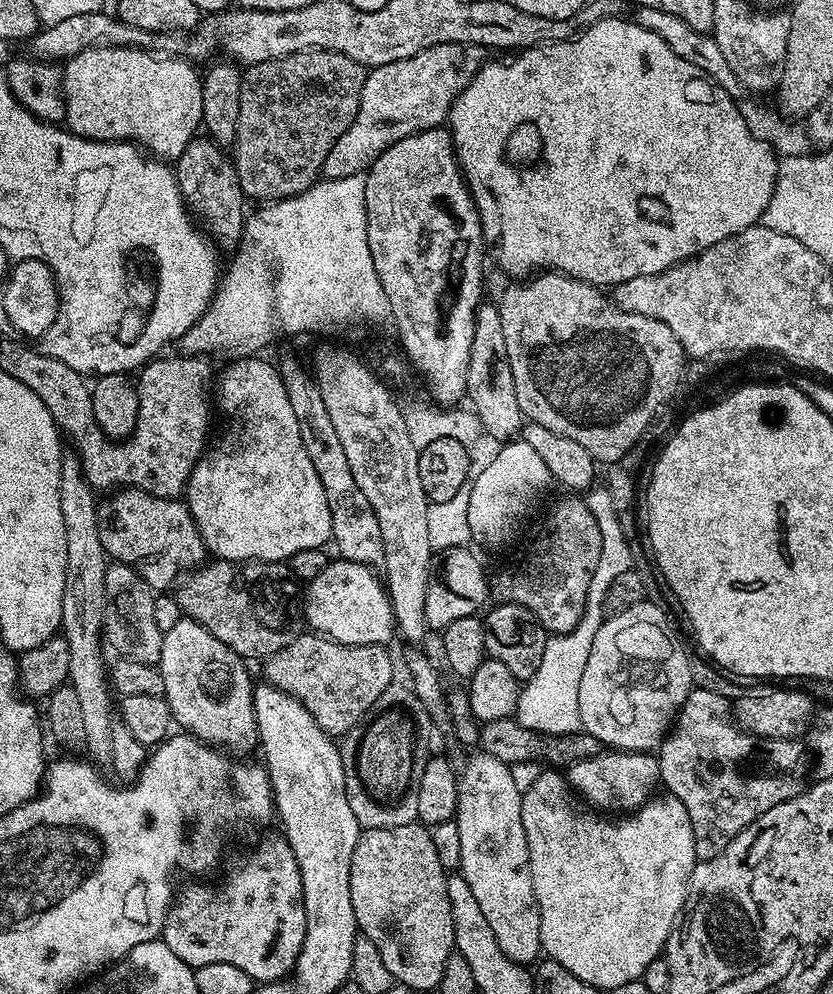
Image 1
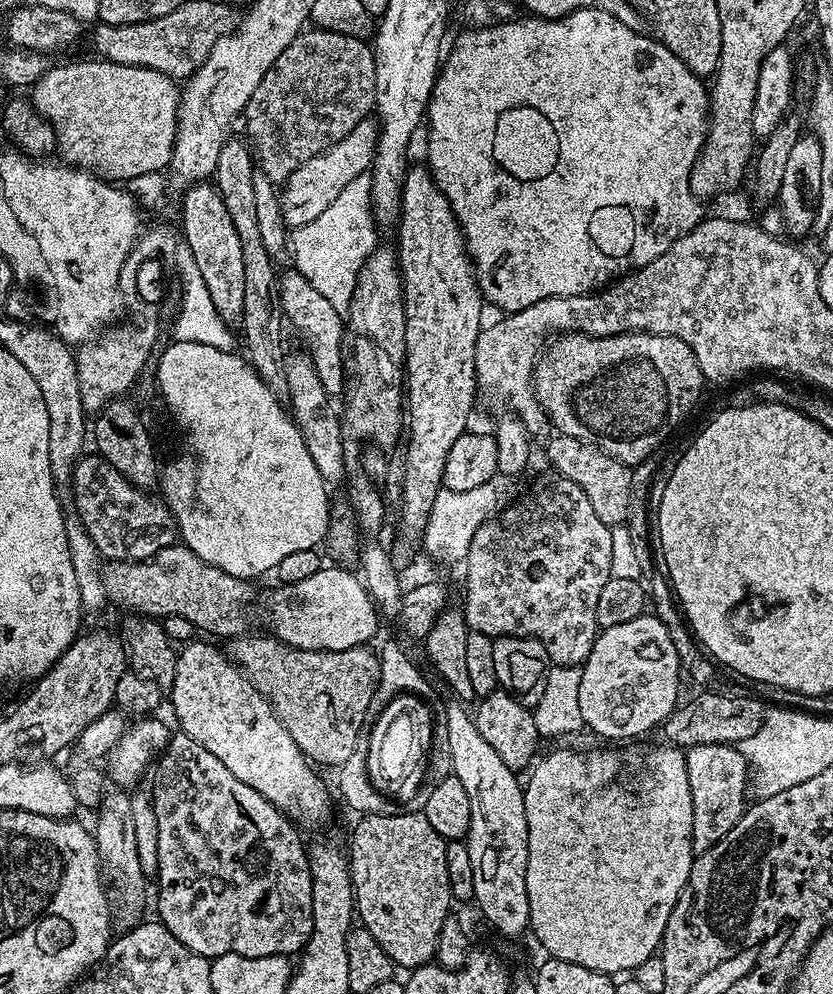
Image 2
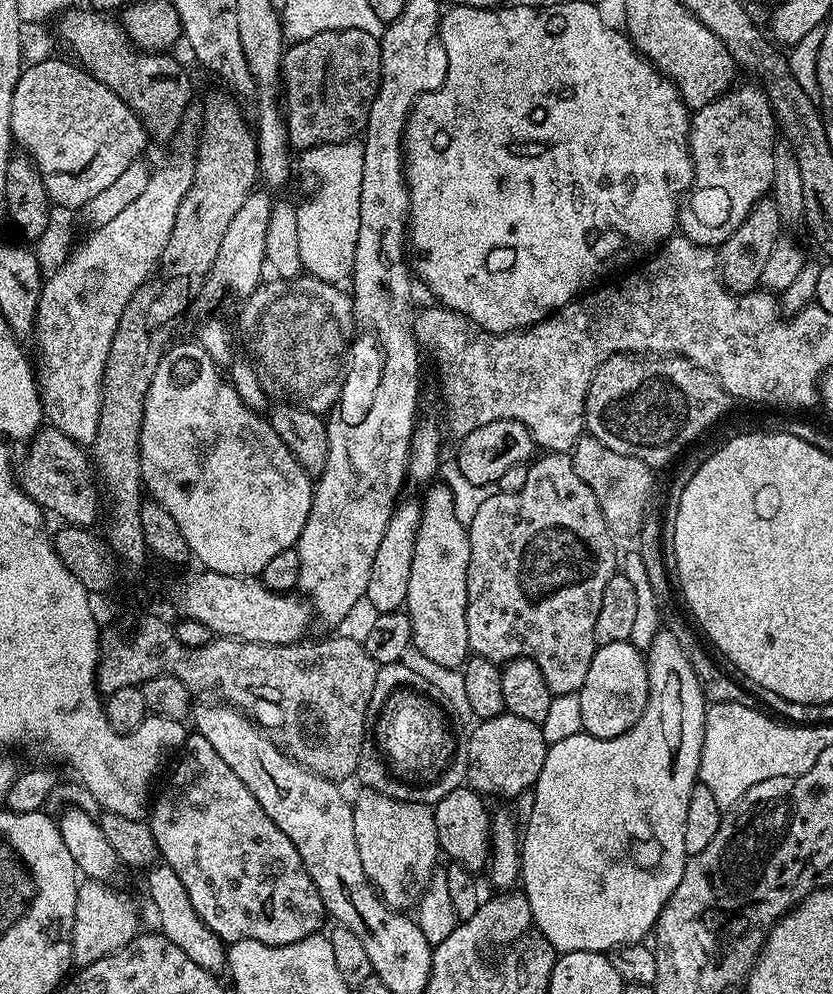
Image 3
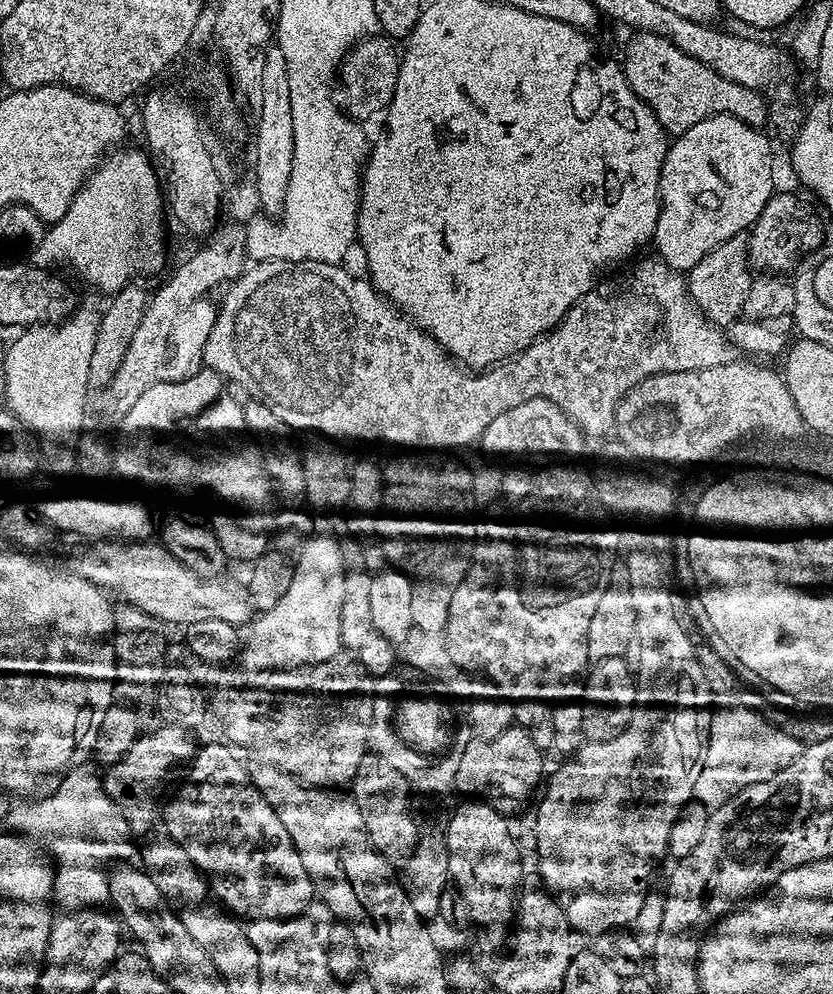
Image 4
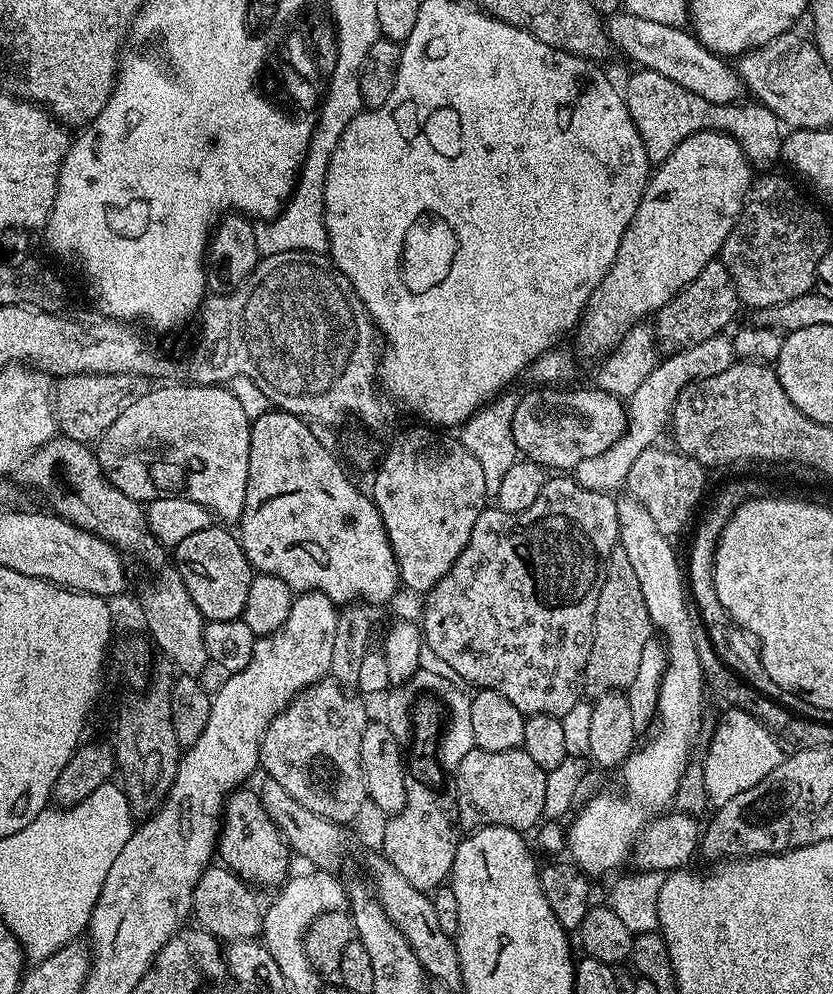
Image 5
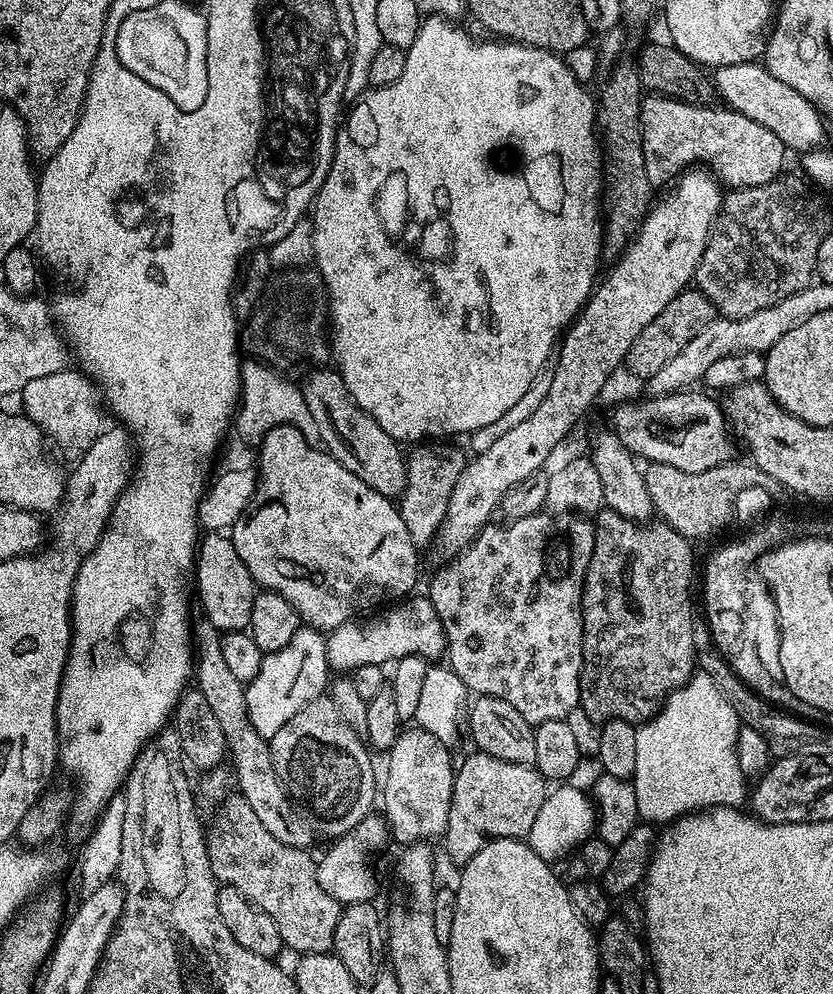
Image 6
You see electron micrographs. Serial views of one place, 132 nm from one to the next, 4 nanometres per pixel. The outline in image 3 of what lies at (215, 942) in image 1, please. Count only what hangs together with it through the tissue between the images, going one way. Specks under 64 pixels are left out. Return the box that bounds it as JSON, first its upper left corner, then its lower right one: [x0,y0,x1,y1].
[150,735,326,946]

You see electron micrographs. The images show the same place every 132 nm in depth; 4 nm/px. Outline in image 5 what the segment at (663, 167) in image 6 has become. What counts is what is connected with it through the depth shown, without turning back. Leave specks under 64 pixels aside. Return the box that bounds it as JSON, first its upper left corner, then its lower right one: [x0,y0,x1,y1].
[622,68,782,170]

